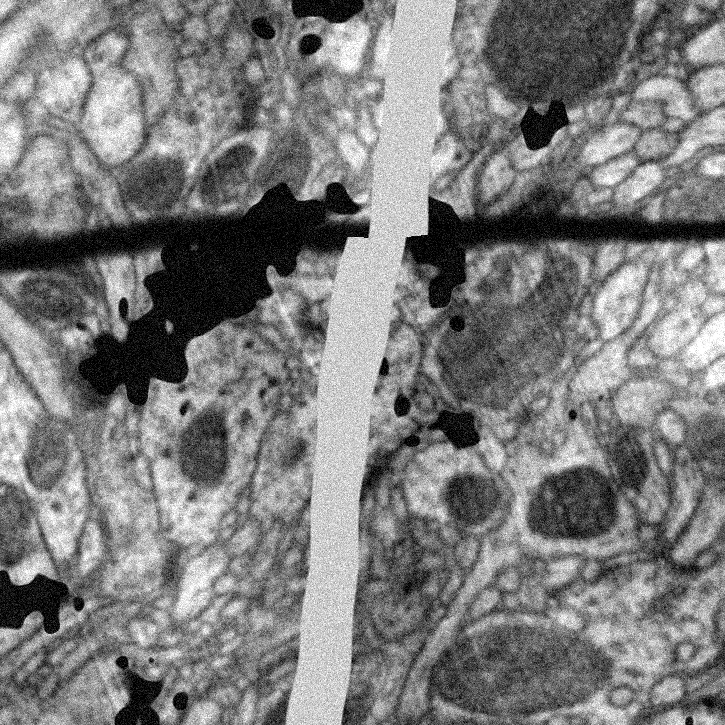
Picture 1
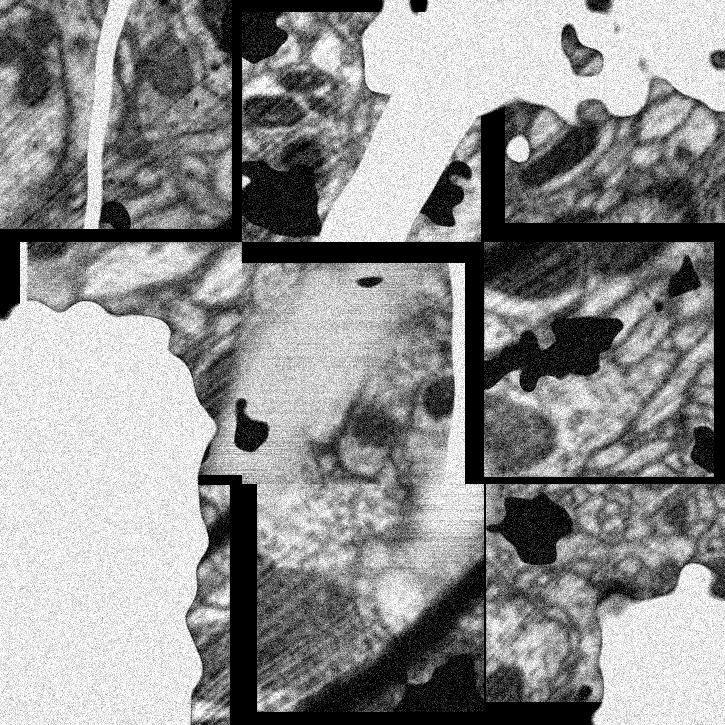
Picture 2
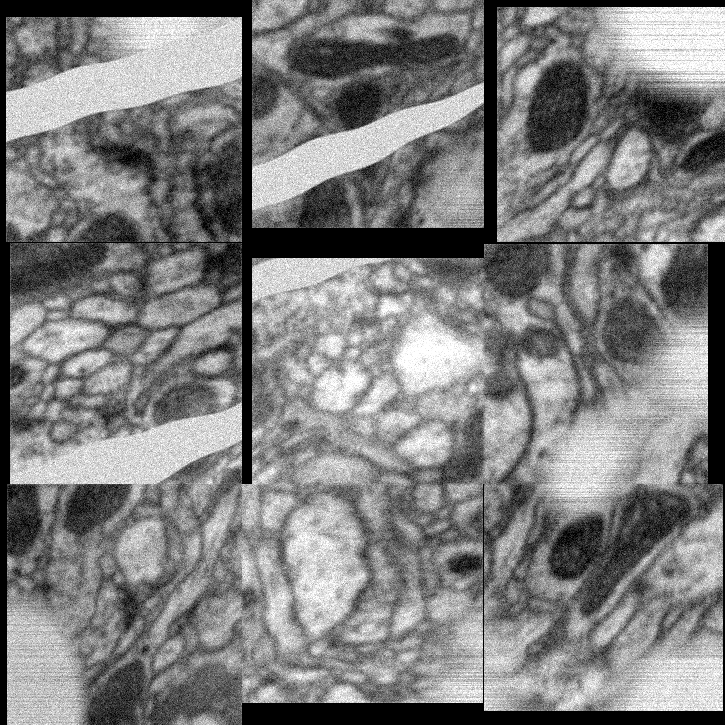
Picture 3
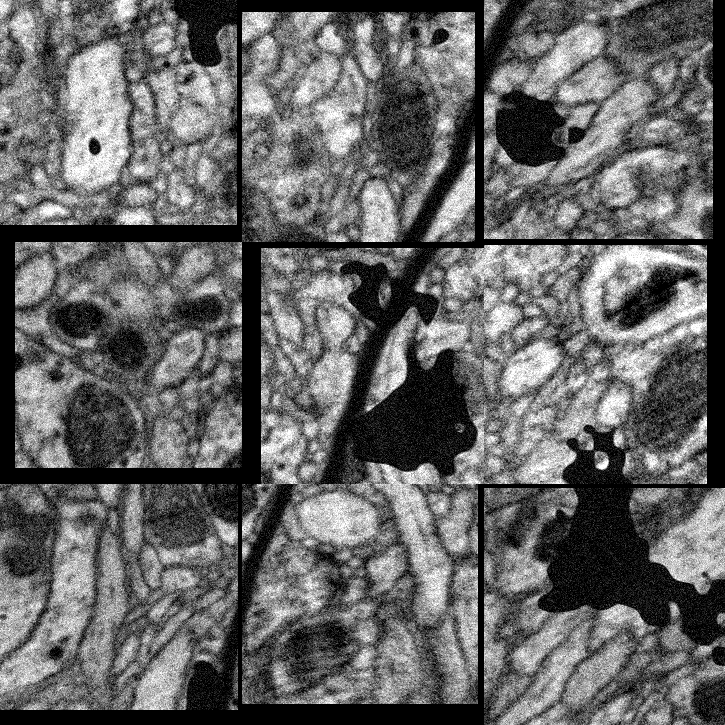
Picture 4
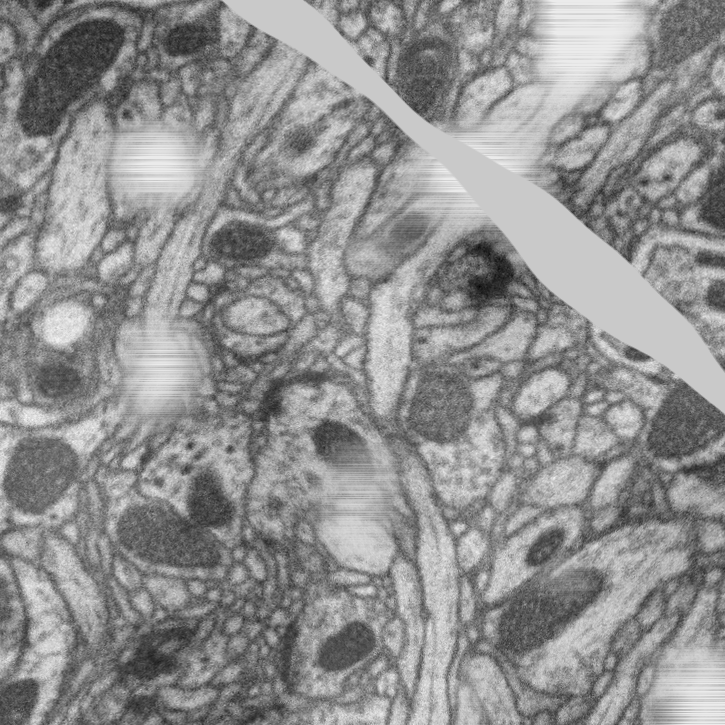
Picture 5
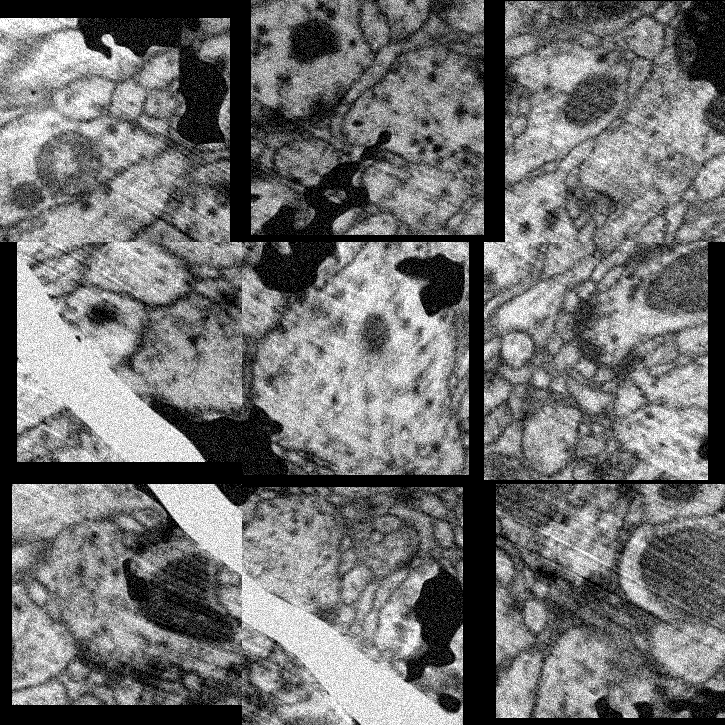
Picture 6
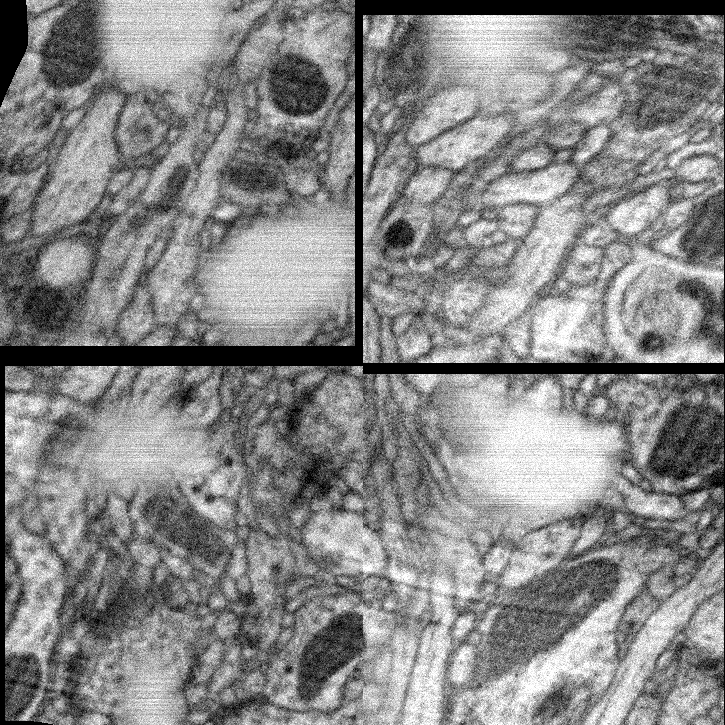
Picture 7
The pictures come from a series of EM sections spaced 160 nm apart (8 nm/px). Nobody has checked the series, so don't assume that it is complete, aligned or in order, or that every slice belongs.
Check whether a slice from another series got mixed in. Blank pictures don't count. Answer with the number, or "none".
6

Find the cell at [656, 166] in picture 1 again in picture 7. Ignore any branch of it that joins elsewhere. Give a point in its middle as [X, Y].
[540, 187]

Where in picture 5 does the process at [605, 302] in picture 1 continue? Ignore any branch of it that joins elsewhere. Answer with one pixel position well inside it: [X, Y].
[548, 386]

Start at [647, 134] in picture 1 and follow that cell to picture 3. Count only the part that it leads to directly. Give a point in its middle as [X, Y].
[125, 340]

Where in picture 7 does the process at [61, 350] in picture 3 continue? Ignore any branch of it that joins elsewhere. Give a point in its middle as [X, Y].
[464, 145]

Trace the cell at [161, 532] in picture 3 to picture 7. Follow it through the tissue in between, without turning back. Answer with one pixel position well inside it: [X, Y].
[345, 543]

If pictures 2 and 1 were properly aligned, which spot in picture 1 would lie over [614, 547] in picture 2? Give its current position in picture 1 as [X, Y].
[312, 281]

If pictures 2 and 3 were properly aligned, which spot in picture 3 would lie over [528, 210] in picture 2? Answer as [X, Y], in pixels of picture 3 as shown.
[714, 183]

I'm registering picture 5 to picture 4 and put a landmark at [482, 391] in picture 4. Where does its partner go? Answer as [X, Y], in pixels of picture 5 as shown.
[475, 397]

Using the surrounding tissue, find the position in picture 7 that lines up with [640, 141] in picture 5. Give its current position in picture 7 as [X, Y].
[624, 180]

